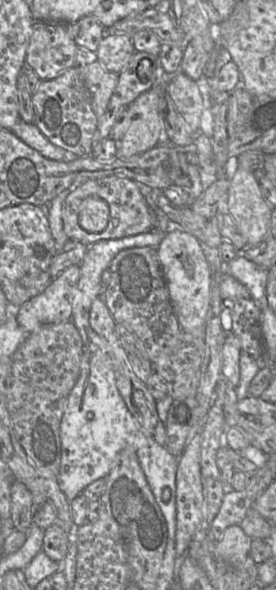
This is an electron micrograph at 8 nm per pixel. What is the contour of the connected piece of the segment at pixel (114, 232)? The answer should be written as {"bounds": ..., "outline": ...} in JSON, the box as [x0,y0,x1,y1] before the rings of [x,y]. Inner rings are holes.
{"bounds":[62,176,156,247],"outline":[[[108,176],[105,178],[91,179],[82,183],[72,191],[63,202],[62,219],[65,234],[69,239],[79,241],[88,247],[101,240],[120,239],[152,231],[156,227],[156,217],[150,208],[140,185],[126,177]],[[89,196],[98,196],[109,205],[110,215],[108,225],[100,233],[91,233],[79,225],[79,206]]]}

